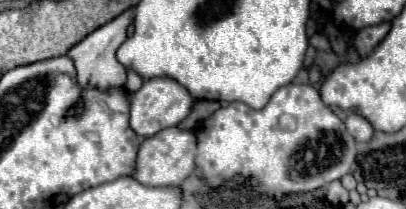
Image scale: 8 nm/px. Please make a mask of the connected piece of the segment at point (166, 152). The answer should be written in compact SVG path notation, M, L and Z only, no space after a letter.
M164 128L158 134L146 138L140 144L138 164L134 178L146 186L178 186L194 172L194 156L196 156L196 132L182 128Z

